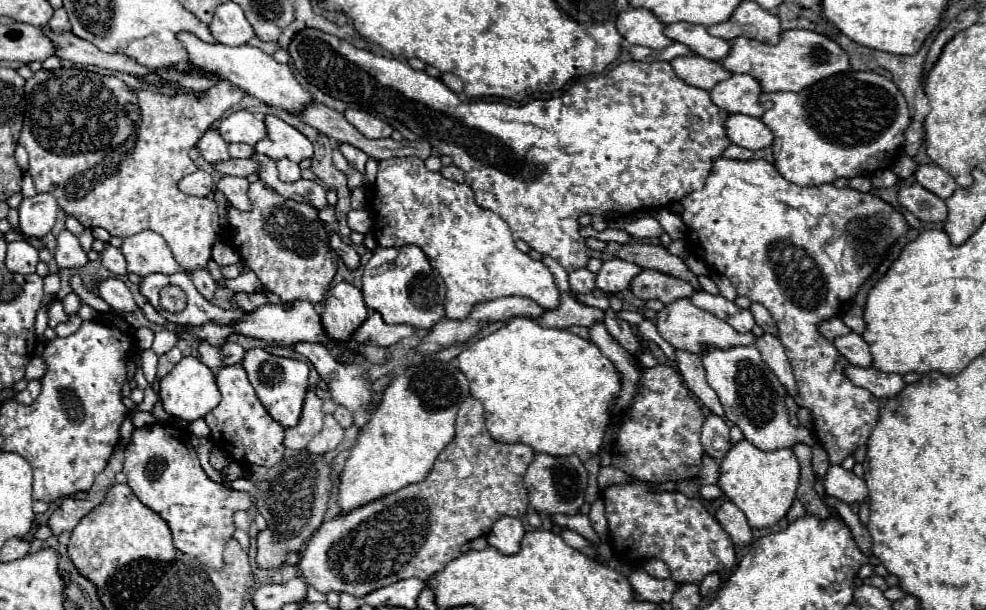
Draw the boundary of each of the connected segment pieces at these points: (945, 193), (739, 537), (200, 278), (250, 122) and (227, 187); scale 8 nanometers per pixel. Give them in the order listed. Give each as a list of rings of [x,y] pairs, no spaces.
[[[921,164],[921,166],[917,166],[915,180],[923,188],[927,188],[935,196],[939,196],[941,200],[947,200],[957,190],[957,182],[953,180],[953,176],[947,174],[937,164]]]
[[[729,500],[723,502],[723,506],[717,510],[715,518],[723,526],[723,530],[729,534],[733,544],[741,546],[741,544],[749,544],[753,540],[751,526],[747,524],[745,514],[733,502],[729,502]]]
[[[199,270],[199,272],[193,272],[193,274],[189,274],[191,276],[191,280],[193,280],[193,284],[195,284],[195,288],[207,298],[207,300],[213,300],[213,296],[215,296],[215,288],[217,288],[217,284],[215,284],[215,280],[211,278],[211,274],[207,272],[207,270]]]
[[[239,110],[229,114],[219,124],[219,134],[227,144],[245,142],[255,146],[265,136],[265,124],[261,116],[251,114],[249,110]]]
[[[223,176],[217,182],[217,188],[225,194],[227,202],[241,210],[241,212],[249,212],[251,210],[251,200],[247,198],[247,190],[249,190],[249,182],[245,178],[237,178],[237,176]]]

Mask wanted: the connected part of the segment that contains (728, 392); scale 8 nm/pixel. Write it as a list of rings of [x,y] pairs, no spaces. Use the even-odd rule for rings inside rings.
[[[705,346],[705,350],[701,352],[701,360],[707,372],[707,382],[717,392],[725,416],[741,428],[743,436],[753,446],[761,450],[777,450],[777,448],[793,448],[795,444],[813,446],[817,442],[811,430],[791,426],[789,410],[785,406],[787,390],[763,362],[757,346],[733,346],[727,350]]]

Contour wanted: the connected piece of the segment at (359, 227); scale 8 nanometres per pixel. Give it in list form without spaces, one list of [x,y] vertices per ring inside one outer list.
[[[351,210],[347,214],[347,224],[353,232],[361,232],[367,234],[373,226],[373,216],[367,210]]]

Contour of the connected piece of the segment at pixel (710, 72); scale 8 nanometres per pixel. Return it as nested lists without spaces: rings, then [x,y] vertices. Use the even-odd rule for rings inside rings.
[[[697,54],[673,58],[671,66],[673,66],[675,74],[685,84],[695,86],[695,88],[703,88],[703,90],[711,90],[715,84],[719,84],[719,82],[723,82],[723,80],[727,80],[731,76],[731,72],[721,68],[719,62],[705,60],[705,58],[697,56]]]

